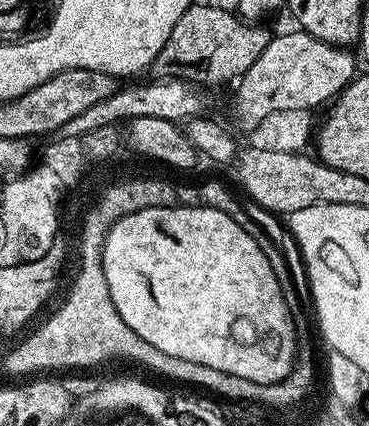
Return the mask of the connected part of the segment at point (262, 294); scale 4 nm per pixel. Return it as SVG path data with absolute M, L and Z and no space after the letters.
M175 205L174 207L146 207L144 211L134 211L134 215L126 215L110 227L104 240L102 251L102 267L106 275L106 287L110 287L110 297L118 307L118 315L136 335L146 339L158 351L166 351L166 355L174 355L174 359L186 359L190 363L202 363L202 367L214 367L214 371L222 371L226 375L238 375L238 379L250 379L250 383L278 383L292 374L292 367L298 360L298 334L292 323L292 312L286 307L286 299L282 299L282 287L278 287L278 279L274 279L274 270L266 255L262 255L262 247L226 211L218 211L214 207L190 207Z

